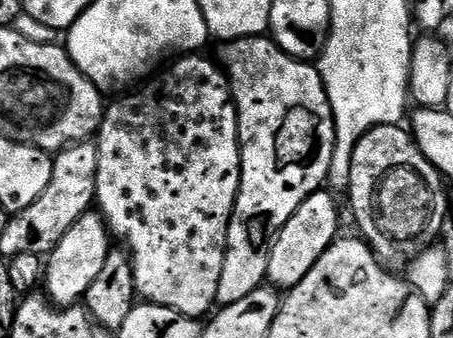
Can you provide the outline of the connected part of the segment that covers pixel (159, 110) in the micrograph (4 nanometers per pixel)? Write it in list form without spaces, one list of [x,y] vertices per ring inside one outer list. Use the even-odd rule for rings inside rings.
[[[193,53],[177,58],[173,62],[176,64],[173,67],[165,66],[163,68],[165,71],[157,79],[149,78],[131,93],[124,93],[113,98],[116,100],[113,103],[111,100],[107,104],[104,120],[100,122],[99,132],[94,139],[98,153],[95,206],[103,215],[104,222],[108,224],[109,232],[115,238],[117,235],[125,243],[121,244],[132,257],[137,296],[149,303],[157,303],[160,307],[169,307],[171,311],[176,312],[177,316],[195,320],[199,320],[200,315],[207,316],[217,306],[218,285],[222,281],[222,265],[226,261],[226,249],[228,248],[228,230],[232,214],[236,212],[236,198],[240,188],[240,130],[236,124],[238,121],[236,103],[232,100],[232,89],[227,74],[217,64],[216,68],[210,60],[203,59],[204,57],[203,54]]]

